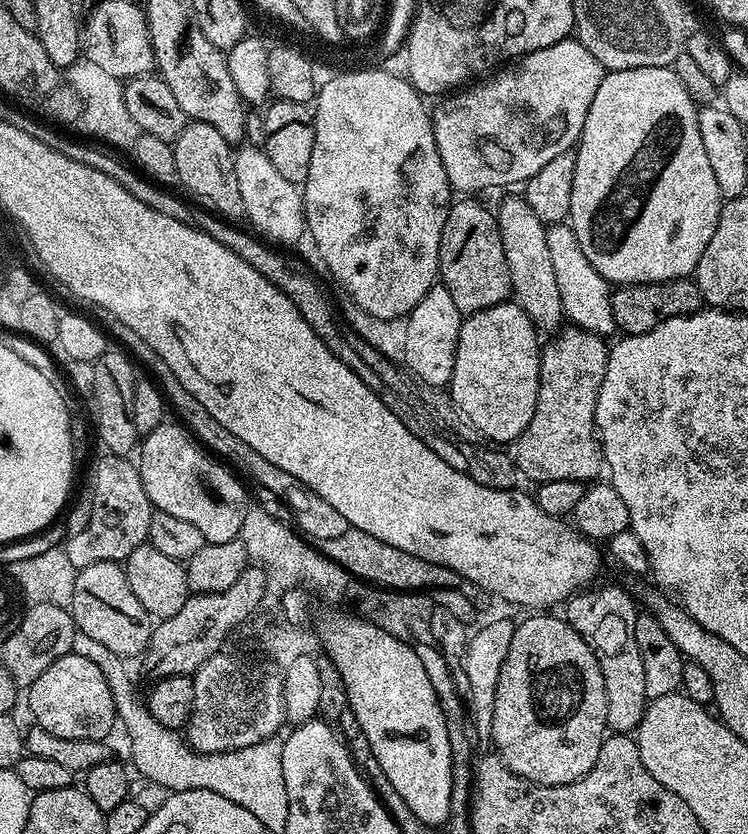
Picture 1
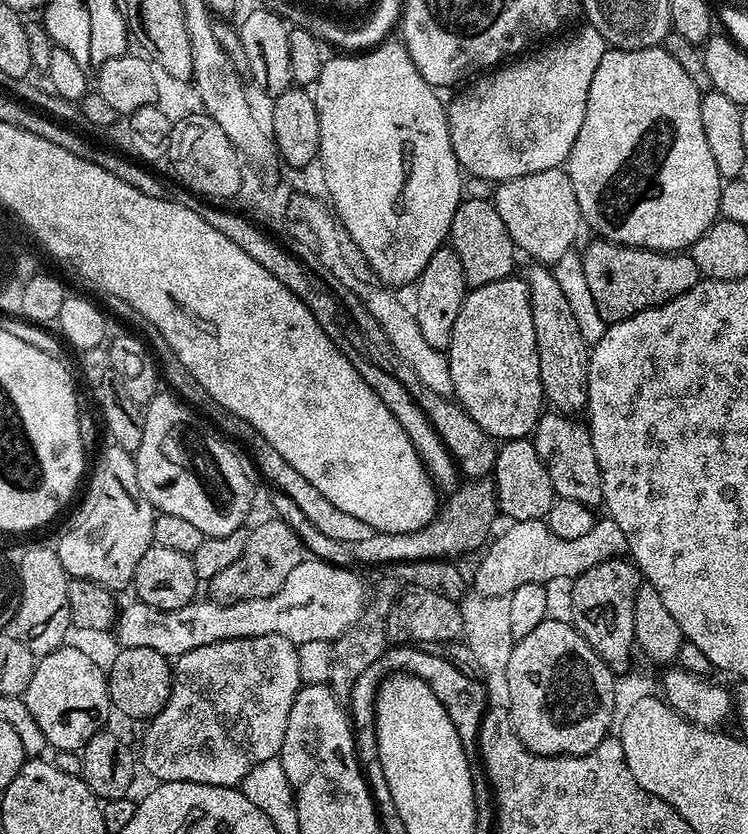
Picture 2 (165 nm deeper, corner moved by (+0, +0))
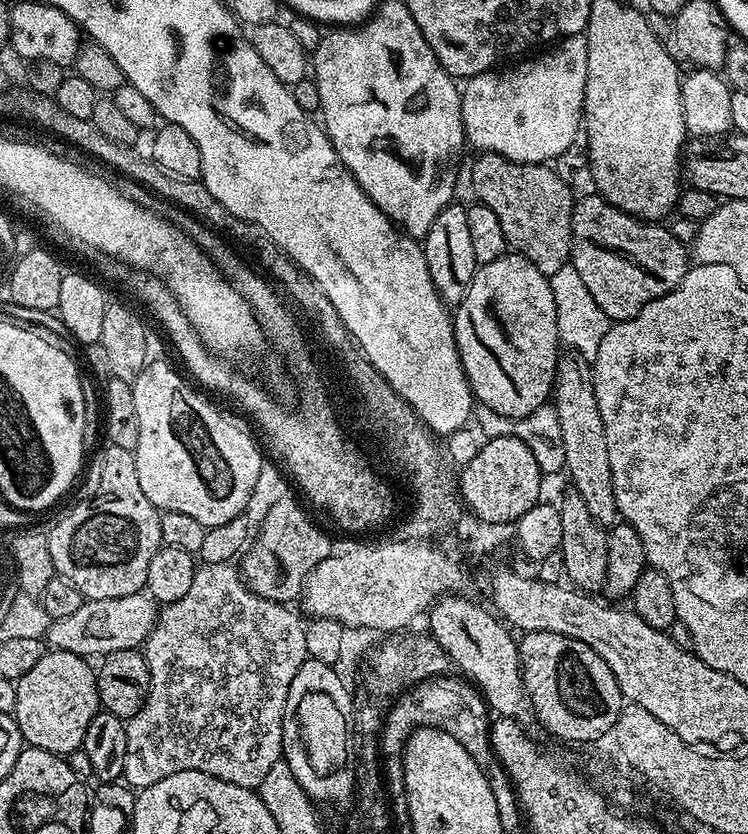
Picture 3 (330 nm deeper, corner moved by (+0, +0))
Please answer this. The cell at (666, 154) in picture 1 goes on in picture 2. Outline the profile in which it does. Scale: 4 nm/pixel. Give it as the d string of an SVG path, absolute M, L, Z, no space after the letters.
M663 46L658 48L643 48L642 50L622 50L621 48L612 48L604 53L602 62L598 62L598 70L594 70L594 79L590 82L590 94L586 94L586 114L582 118L582 130L578 130L578 138L574 138L574 146L570 150L566 161L566 171L570 182L574 182L574 198L578 198L578 206L580 207L580 219L585 225L588 224L596 231L595 235L601 240L608 240L612 244L621 244L627 248L645 248L651 252L684 252L691 249L694 242L698 242L698 238L702 238L702 234L706 234L706 230L711 224L715 224L719 215L720 207L718 206L718 198L720 197L720 189L722 181L718 174L718 166L714 166L714 157L710 154L710 146L706 142L706 130L702 130L702 110L700 109L700 98L702 90L698 86L694 86L694 78L690 78L690 74L686 74L686 70L682 70L682 66L678 66L678 62L674 62L674 58Z

